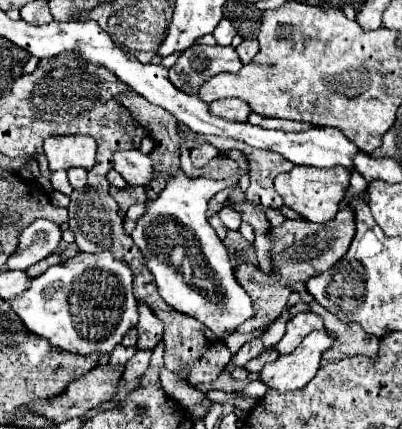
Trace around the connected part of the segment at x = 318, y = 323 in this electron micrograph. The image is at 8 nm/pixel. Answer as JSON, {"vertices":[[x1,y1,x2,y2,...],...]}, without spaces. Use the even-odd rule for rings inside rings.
{"vertices":[[301,312,301,314,293,316,287,322,285,336,277,344,279,354,291,354,309,332,319,330,319,328,323,328,323,318,315,312]]}

